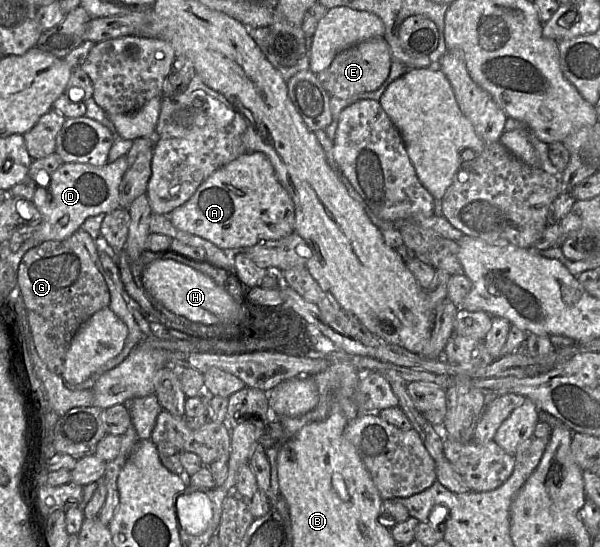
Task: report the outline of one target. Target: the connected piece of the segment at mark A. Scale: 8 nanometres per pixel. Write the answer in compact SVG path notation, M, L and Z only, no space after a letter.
M246 152L212 173L182 206L167 215L172 225L208 240L224 252L278 240L294 233L294 202L262 152Z

